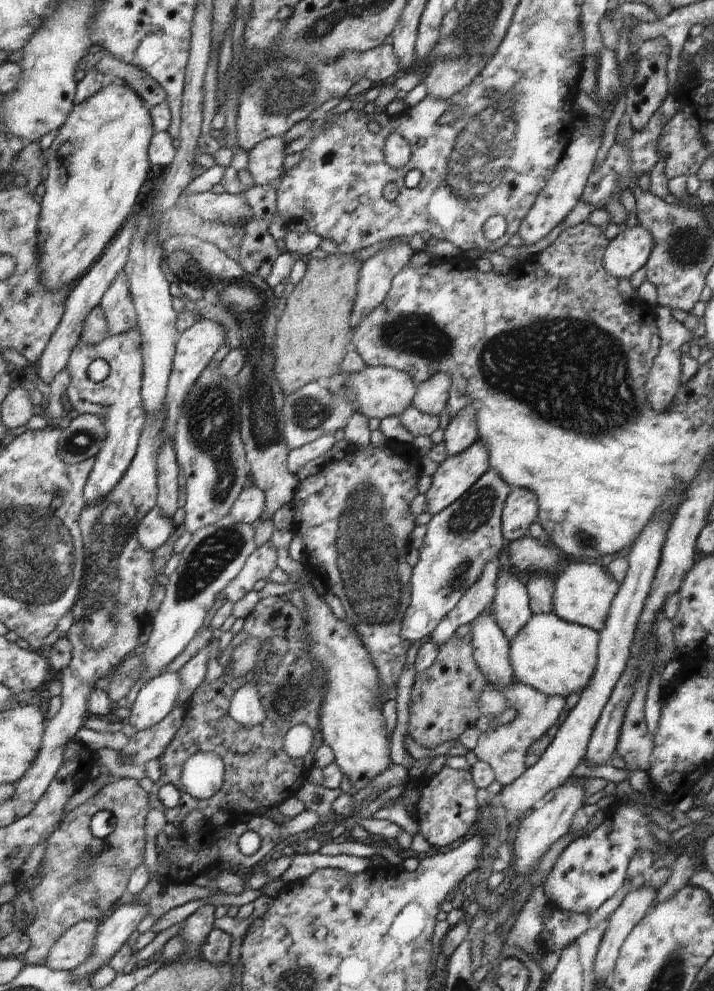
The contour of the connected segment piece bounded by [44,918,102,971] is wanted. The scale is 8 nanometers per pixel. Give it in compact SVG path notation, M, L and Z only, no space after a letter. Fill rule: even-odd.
M84 919L70 926L50 949L48 968L55 971L71 971L84 964L92 956L101 919Z

